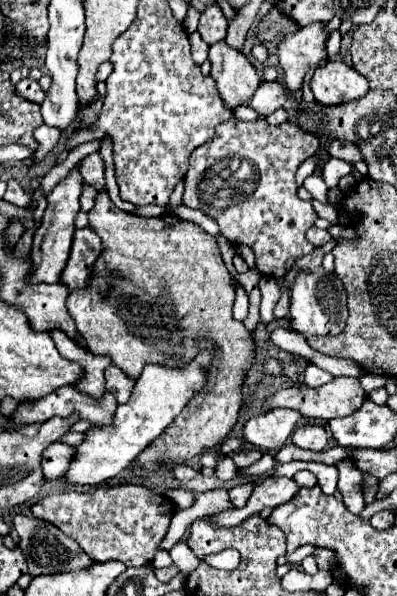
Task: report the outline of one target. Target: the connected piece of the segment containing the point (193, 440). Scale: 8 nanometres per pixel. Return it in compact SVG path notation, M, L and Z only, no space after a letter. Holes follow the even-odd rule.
M98 192L96 206L88 212L90 228L96 230L104 242L104 252L100 254L94 276L88 288L70 292L66 308L72 314L76 328L88 342L92 354L110 356L112 362L132 380L138 380L144 364L160 364L166 368L184 368L196 358L198 350L208 350L208 342L214 348L218 358L212 358L212 366L206 372L206 384L196 394L196 398L188 400L184 410L174 418L172 426L156 438L148 450L142 450L136 458L136 468L132 476L150 476L168 460L190 460L202 450L214 448L222 444L228 432L234 428L240 404L242 404L242 386L244 386L244 370L256 360L254 340L244 324L232 318L234 304L234 288L230 284L228 268L222 262L218 242L214 236L206 234L198 224L188 220L178 220L174 226L166 226L162 218L144 218L136 214L128 214L116 210L108 192ZM100 288L110 288L108 296L100 294Z

